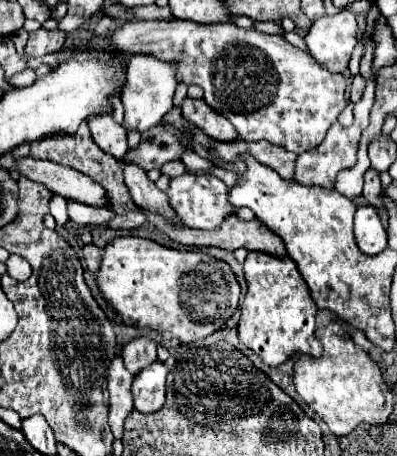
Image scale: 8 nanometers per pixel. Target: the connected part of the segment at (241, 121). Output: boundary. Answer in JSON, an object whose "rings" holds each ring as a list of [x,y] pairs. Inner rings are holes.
{"rings":[[[127,21],[123,23],[117,31],[113,31],[111,35],[111,45],[109,45],[109,51],[115,53],[115,55],[129,55],[129,53],[153,53],[157,55],[159,59],[165,59],[165,61],[179,61],[179,71],[177,71],[177,79],[183,81],[185,85],[199,85],[205,95],[205,103],[211,105],[215,111],[219,111],[225,119],[229,119],[233,123],[233,127],[237,129],[239,137],[245,139],[245,141],[269,141],[273,145],[279,145],[279,147],[285,147],[287,151],[293,151],[293,153],[303,153],[307,149],[313,149],[315,145],[319,145],[327,133],[327,129],[337,121],[339,113],[343,111],[343,107],[347,105],[347,97],[345,97],[345,77],[343,75],[337,75],[337,73],[329,73],[327,69],[321,69],[321,65],[303,49],[297,49],[293,47],[291,43],[287,43],[281,35],[267,35],[267,33],[259,33],[255,29],[243,29],[243,27],[237,27],[233,23],[221,23],[221,25],[193,25],[193,21]]]}

